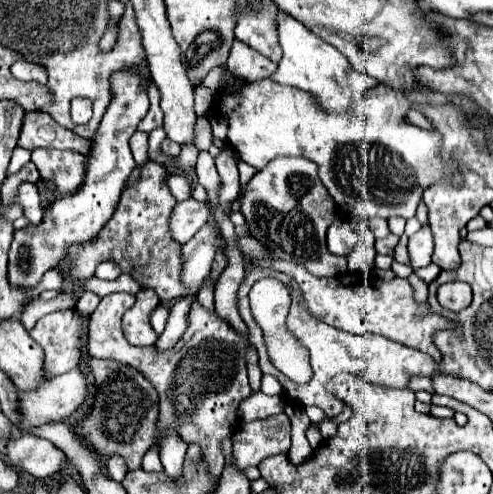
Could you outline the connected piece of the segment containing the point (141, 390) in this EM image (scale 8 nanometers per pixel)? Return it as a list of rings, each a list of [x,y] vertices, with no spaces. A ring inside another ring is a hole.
[[[91,358],[89,366],[97,386],[95,408],[77,424],[77,430],[85,438],[85,442],[99,452],[99,456],[119,454],[127,460],[129,470],[133,470],[141,466],[145,452],[153,446],[159,416],[157,390],[153,388],[153,384],[149,384],[149,380],[141,372],[137,372],[127,364],[115,360]]]

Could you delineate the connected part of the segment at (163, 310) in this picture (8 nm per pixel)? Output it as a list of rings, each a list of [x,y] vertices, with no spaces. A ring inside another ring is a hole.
[[[157,306],[153,310],[153,314],[151,314],[151,326],[153,326],[153,330],[157,334],[161,334],[163,328],[165,328],[165,322],[167,322],[167,306]]]

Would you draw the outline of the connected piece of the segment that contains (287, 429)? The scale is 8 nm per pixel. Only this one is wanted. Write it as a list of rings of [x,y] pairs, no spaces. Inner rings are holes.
[[[285,412],[269,416],[265,420],[247,422],[235,438],[233,466],[243,472],[249,466],[257,466],[263,458],[287,452],[291,446],[291,422]]]

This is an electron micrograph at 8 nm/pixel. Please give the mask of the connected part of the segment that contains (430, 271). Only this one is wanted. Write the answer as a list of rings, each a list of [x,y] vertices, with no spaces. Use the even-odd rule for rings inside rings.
[[[429,264],[429,266],[425,266],[425,268],[417,268],[415,270],[415,274],[423,280],[423,282],[433,282],[437,276],[439,276],[439,272],[441,272],[441,268],[437,268],[435,264]]]

